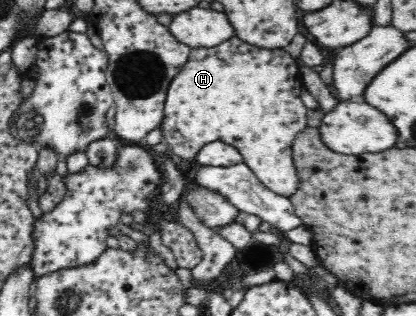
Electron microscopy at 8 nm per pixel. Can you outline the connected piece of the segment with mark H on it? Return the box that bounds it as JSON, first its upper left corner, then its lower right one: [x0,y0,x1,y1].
[160,36,307,198]

